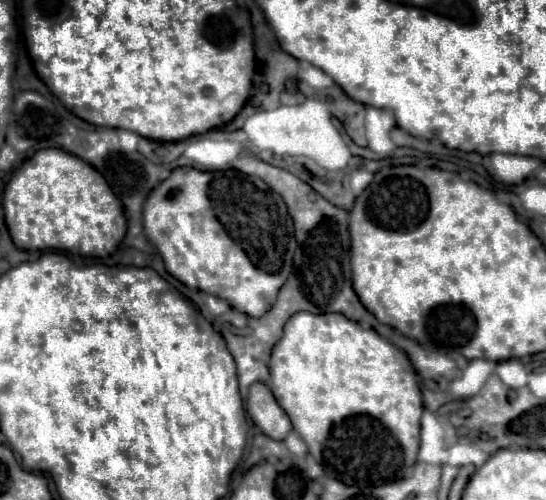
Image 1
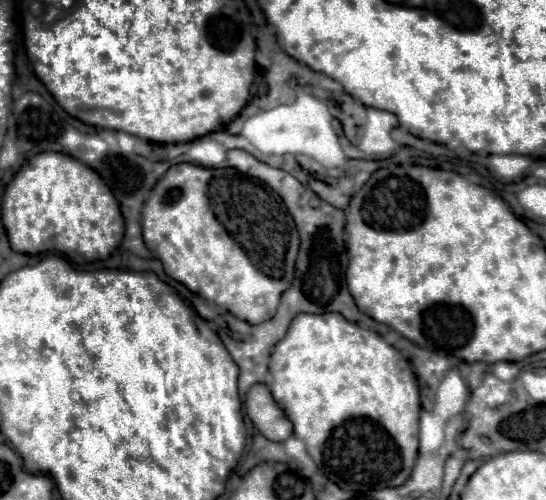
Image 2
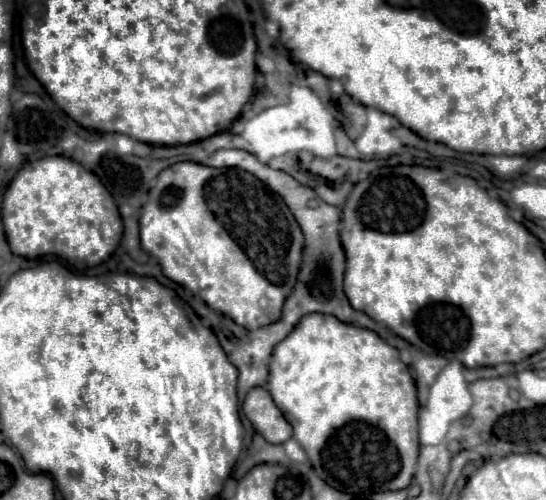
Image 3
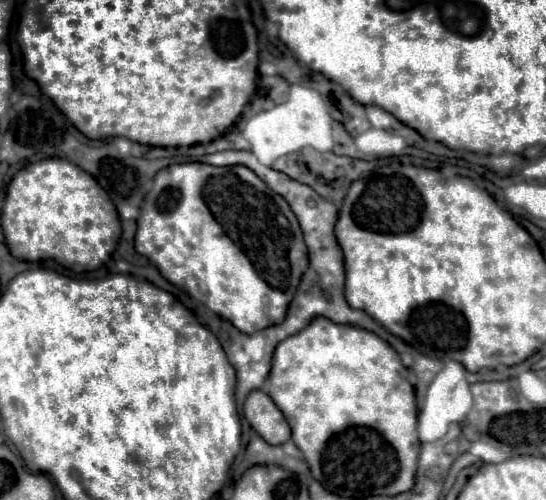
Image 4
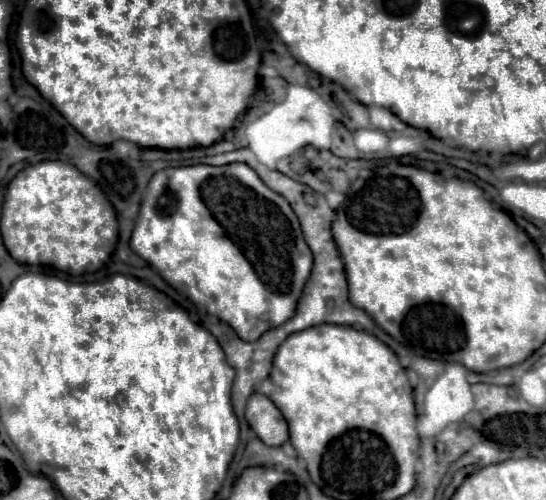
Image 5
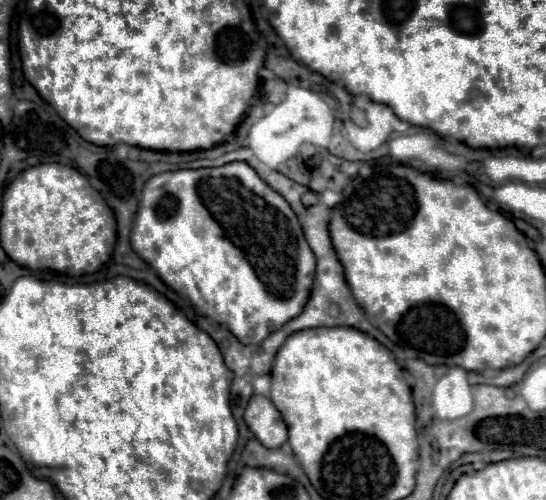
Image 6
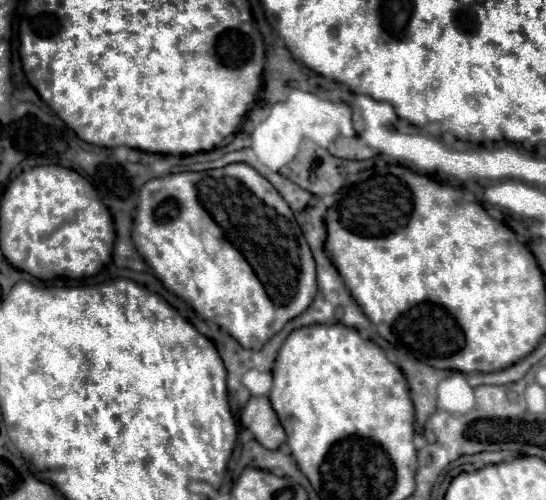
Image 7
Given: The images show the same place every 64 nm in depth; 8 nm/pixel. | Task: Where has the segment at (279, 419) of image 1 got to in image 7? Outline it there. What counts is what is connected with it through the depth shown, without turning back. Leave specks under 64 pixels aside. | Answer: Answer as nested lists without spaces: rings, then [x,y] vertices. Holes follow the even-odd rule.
[[[252,396],[244,406],[240,420],[268,450],[280,448],[280,444],[286,440],[286,432],[266,396]]]

